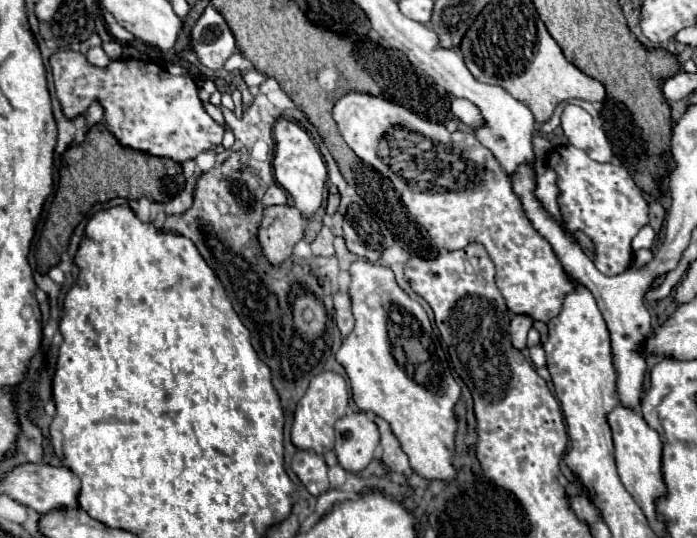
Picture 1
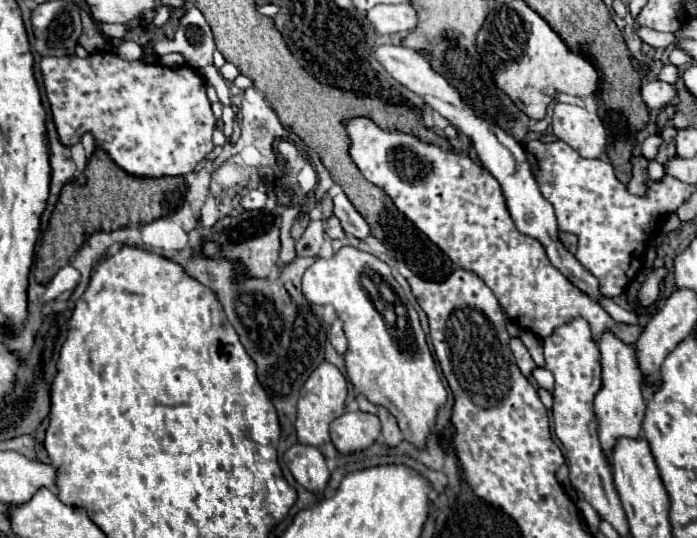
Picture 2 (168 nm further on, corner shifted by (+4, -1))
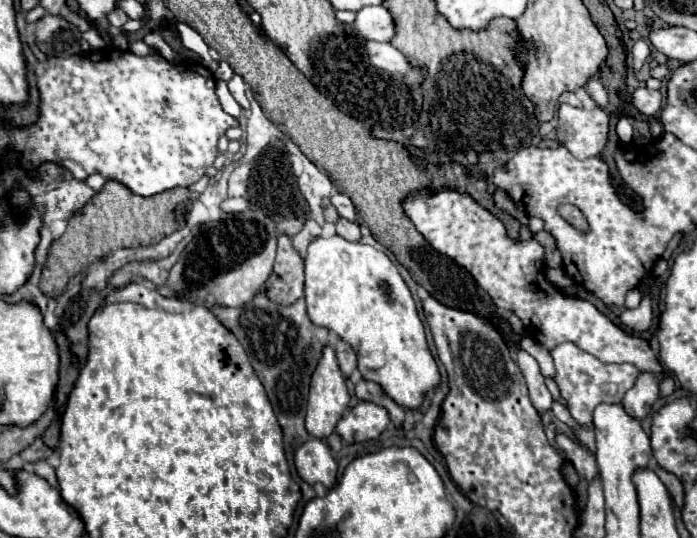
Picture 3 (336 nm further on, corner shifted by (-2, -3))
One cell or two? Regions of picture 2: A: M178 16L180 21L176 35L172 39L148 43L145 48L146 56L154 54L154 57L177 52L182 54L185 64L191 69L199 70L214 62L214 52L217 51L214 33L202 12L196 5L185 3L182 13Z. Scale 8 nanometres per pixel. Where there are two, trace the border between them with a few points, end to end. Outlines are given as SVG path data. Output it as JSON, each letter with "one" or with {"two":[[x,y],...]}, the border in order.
{"A":"one"}

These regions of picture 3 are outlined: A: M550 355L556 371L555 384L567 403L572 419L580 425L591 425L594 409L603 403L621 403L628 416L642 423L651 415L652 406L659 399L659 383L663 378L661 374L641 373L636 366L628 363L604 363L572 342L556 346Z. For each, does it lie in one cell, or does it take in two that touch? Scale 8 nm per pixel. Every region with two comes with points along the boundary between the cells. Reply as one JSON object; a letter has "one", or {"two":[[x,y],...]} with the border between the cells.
{"A":{"two":[[640,372],[633,385],[623,394],[621,402]]}}

